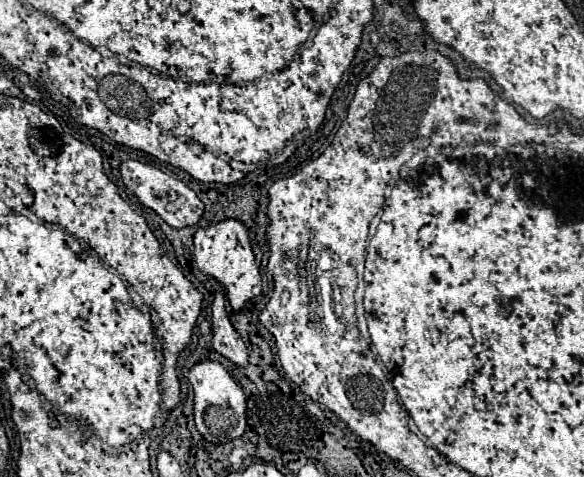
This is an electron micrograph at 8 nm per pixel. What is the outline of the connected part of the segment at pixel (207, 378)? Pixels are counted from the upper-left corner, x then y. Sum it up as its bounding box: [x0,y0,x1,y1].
[188,360,246,446]

